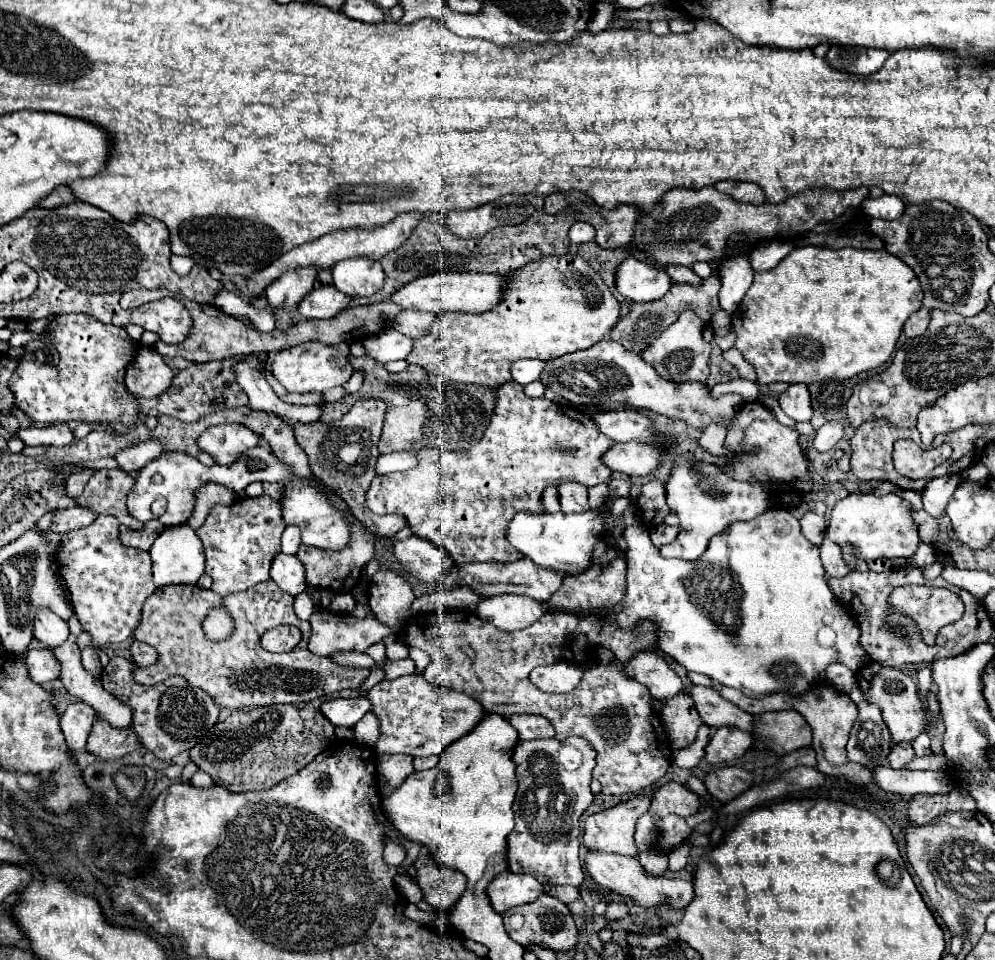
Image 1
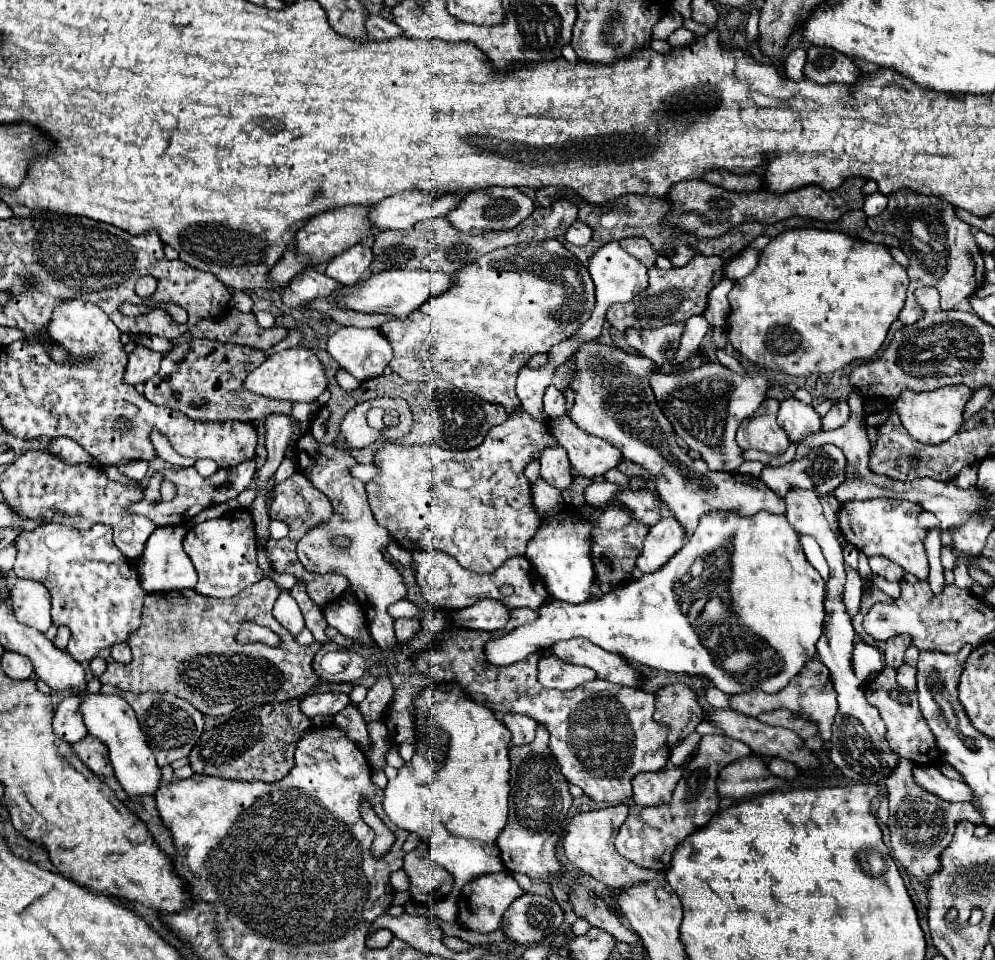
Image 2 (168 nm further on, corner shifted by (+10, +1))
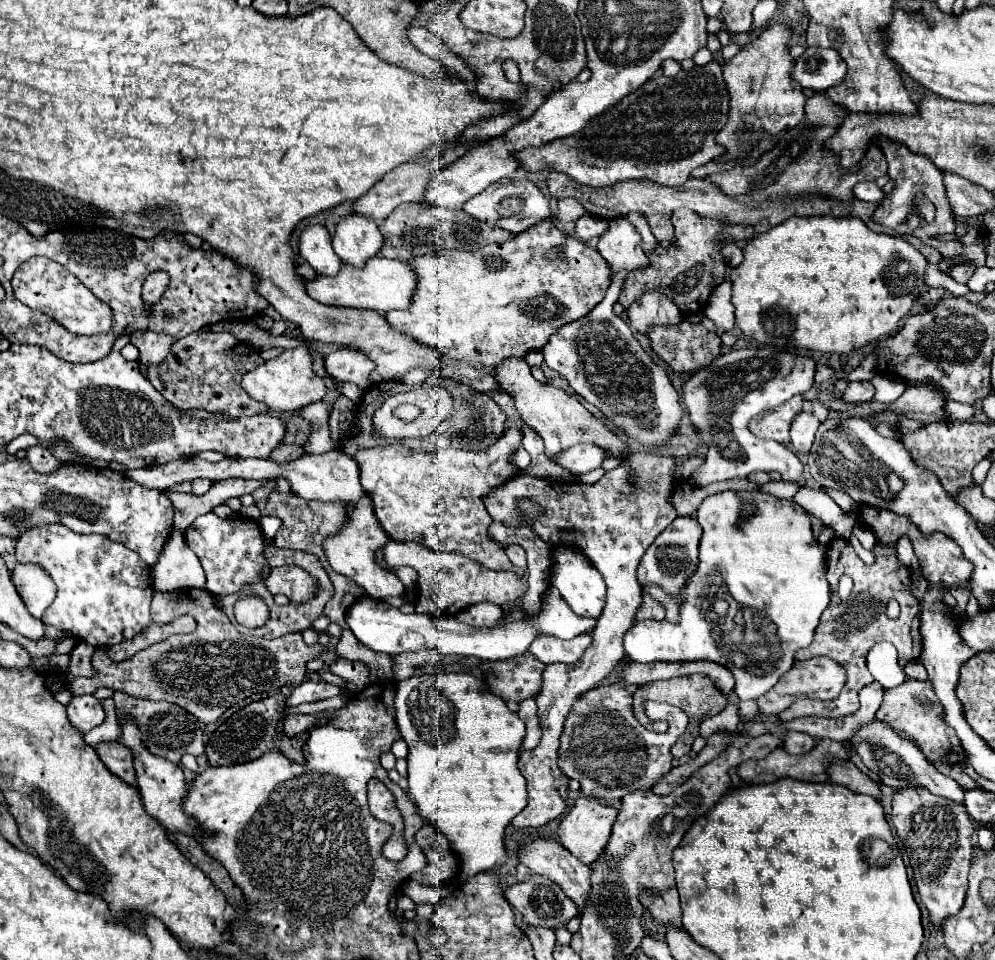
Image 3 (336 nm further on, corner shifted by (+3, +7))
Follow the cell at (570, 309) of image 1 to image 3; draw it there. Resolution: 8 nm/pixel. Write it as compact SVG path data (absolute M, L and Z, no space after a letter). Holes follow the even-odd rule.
M545 220L521 234L517 234L513 240L507 240L503 244L489 244L477 252L459 252L459 250L439 250L435 254L427 254L427 256L417 256L415 260L409 262L415 272L417 272L417 292L413 296L413 304L407 308L407 310L391 310L385 314L389 326L395 330L395 332L405 332L407 336L413 336L413 340L419 340L419 344L427 346L427 348L437 348L441 354L443 354L442 367L440 368L440 376L442 378L451 378L451 380L457 380L461 384L467 384L469 388L477 390L477 392L499 392L499 394L505 394L505 390L501 388L501 384L497 384L497 378L495 378L495 370L497 366L503 362L503 360L509 360L509 356L519 356L519 358L525 358L529 352L533 350L541 350L545 346L545 342L549 340L549 336L553 336L553 332L557 332L557 328L561 328L561 324L569 324L577 318L583 318L585 314L589 314L591 308L595 308L603 298L605 298L605 292L611 284L609 280L609 266L607 262L599 256L597 250L589 248L585 242L577 240L577 238L571 238L567 234L563 234L551 220Z

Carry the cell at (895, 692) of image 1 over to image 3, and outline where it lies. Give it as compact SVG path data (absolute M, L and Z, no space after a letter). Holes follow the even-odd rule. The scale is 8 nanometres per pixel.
M905 678L905 684L899 684L897 688L885 690L883 704L877 712L877 718L885 720L899 734L911 736L915 746L919 746L919 750L923 752L923 756L929 762L961 764L965 760L965 752L963 752L961 742L955 736L955 732L943 722L941 714L943 714L943 708L939 704L939 700L933 696L931 682L929 680L919 682L919 680L913 680L913 678Z

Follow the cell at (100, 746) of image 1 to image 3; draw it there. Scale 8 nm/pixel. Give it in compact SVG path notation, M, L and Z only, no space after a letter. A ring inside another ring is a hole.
M101 742L95 746L97 756L101 758L101 762L115 774L119 776L123 782L127 784L135 784L135 770L133 770L133 760L127 748L123 748L117 742Z

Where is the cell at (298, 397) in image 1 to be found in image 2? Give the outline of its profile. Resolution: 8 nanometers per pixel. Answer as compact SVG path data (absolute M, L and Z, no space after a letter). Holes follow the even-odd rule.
M198 338L178 344L164 356L158 374L144 384L144 396L154 404L178 410L192 420L260 422L270 414L290 414L292 402L258 398L256 394L246 394L246 390L242 390L242 382L250 370L250 360L264 360L264 352Z

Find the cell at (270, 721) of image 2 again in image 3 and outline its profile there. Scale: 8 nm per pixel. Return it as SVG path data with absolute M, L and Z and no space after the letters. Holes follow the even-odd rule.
M283 694L269 696L265 700L247 704L243 710L235 712L223 724L219 724L219 728L209 736L209 740L205 744L205 754L209 758L209 766L229 766L229 764L251 762L267 752L273 752L273 748L279 750L281 754L285 754L285 758L289 758L291 762L305 762L303 740L289 738L285 734L277 734L279 718L283 716L283 712L287 708L285 700L287 698Z

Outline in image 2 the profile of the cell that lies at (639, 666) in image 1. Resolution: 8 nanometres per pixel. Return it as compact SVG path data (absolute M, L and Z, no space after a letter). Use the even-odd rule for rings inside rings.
M572 638L566 642L558 642L546 650L540 650L538 654L540 656L554 654L562 662L588 666L588 668L596 670L600 680L606 680L606 682L616 682L616 684L624 684L624 686L640 686L638 674L632 666L622 662L622 658L618 658L616 654L610 654L610 652L602 650L600 646L586 642L584 638Z

